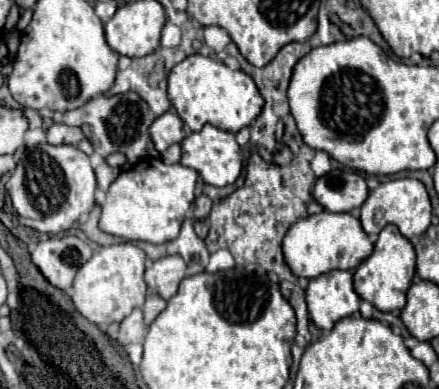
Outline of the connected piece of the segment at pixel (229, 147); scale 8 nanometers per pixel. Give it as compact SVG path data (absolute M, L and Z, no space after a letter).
M206 125L200 131L190 133L182 141L182 161L180 163L194 169L204 183L224 187L238 179L238 175L242 171L242 151L240 151L240 145L238 145L234 133Z

